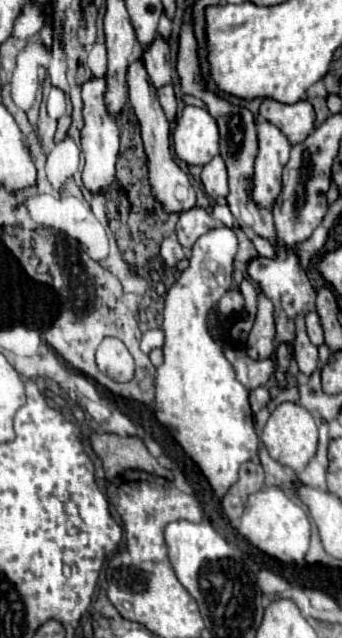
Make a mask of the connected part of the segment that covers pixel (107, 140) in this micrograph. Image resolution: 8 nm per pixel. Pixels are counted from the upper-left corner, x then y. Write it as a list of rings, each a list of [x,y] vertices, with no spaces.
[[[92,78],[90,82],[86,82],[82,86],[82,100],[84,100],[84,128],[82,128],[82,152],[86,158],[86,166],[82,172],[82,182],[84,186],[92,192],[92,194],[100,194],[106,192],[112,184],[114,184],[114,164],[118,158],[118,146],[120,146],[120,138],[118,138],[118,124],[114,122],[114,118],[108,116],[106,112],[106,104],[104,104],[104,90],[106,90],[106,82],[100,78]]]

